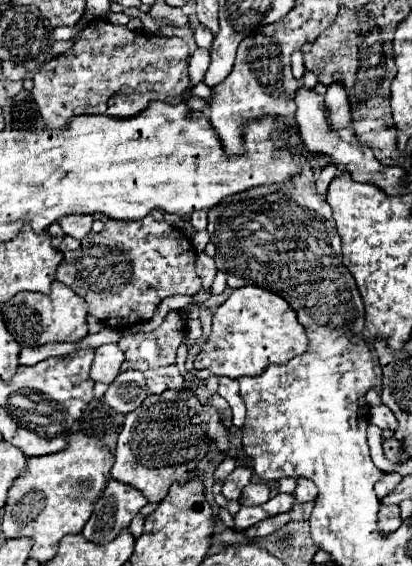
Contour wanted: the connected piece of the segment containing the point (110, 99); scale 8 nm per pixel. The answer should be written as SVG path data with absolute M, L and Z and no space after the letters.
M97 19L85 27L69 51L51 59L35 73L35 87L31 93L39 105L47 129L61 129L77 115L109 115L117 119L131 119L145 111L151 101L165 101L169 105L181 103L183 91L189 89L187 67L189 47L183 39L135 33L123 25L113 25Z

